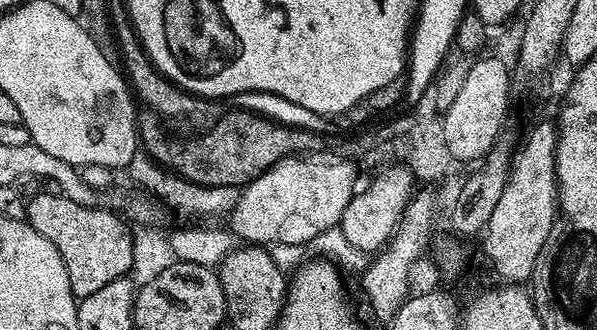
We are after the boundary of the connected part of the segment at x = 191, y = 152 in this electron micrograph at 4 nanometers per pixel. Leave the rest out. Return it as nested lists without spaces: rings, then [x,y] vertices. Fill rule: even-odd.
[[[144,107],[138,113],[138,141],[153,161],[159,161],[177,177],[210,187],[243,187],[282,159],[325,152],[326,137],[323,132],[282,125],[255,112],[235,112],[225,112],[215,125],[204,131],[208,133],[201,137],[196,137],[193,141],[176,139],[168,146],[163,133],[160,133],[160,118],[151,109]]]

